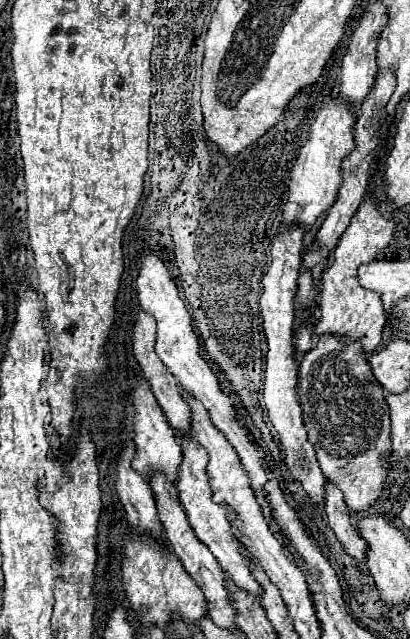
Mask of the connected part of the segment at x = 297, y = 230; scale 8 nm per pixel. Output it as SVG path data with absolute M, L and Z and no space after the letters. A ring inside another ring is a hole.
M291 225L275 233L271 245L273 263L263 277L263 295L261 295L261 315L263 315L263 329L267 337L267 369L265 369L265 387L263 387L263 401L269 411L269 419L277 429L279 441L285 451L285 465L291 475L301 483L305 493L309 495L315 507L325 505L325 477L321 467L315 459L315 449L307 441L307 431L301 419L301 407L297 401L297 365L299 357L293 349L293 323L295 323L295 293L297 293L297 277L301 267L301 249L303 249L303 233L301 225Z

